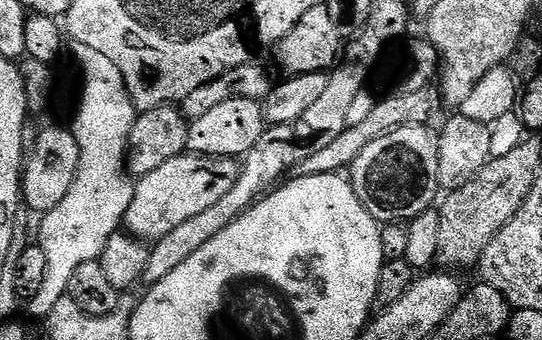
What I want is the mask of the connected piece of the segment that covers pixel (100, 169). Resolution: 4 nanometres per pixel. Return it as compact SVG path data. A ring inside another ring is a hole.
M77 45L75 49L76 62L84 73L85 82L80 111L77 112L76 119L70 123L74 140L78 140L80 167L74 176L74 184L70 184L70 192L66 192L66 196L62 196L62 202L39 219L38 245L42 248L42 252L46 252L46 276L42 276L42 284L29 299L33 312L38 316L45 316L59 298L67 295L70 276L79 266L97 261L102 256L102 248L106 248L106 240L110 240L110 236L121 229L124 211L128 209L128 202L132 199L134 189L133 183L131 181L128 183L126 151L129 149L128 137L132 131L132 124L136 121L138 113L136 105L132 103L127 89L120 88L124 86L124 77L120 75L114 63L106 60L98 52L94 52L94 48Z

